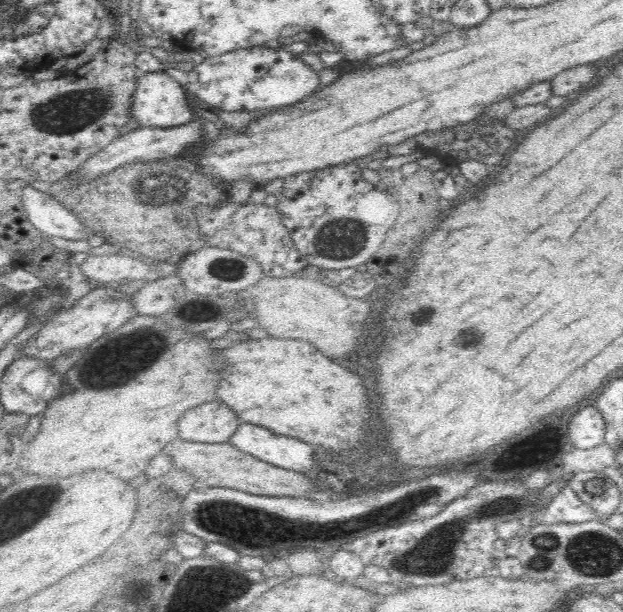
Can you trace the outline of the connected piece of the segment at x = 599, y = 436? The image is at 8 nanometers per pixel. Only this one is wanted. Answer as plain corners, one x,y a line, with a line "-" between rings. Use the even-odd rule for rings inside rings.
596,407
578,411
568,427
568,439
578,449
592,449
605,443
606,423

